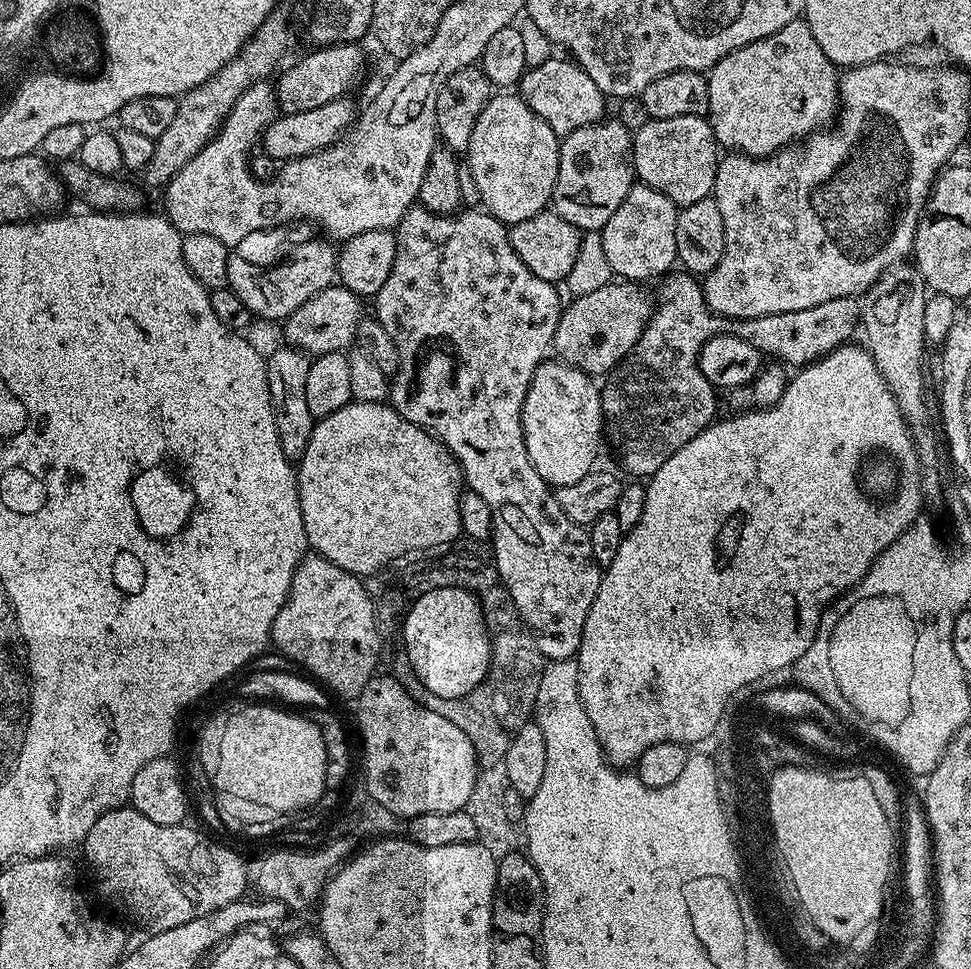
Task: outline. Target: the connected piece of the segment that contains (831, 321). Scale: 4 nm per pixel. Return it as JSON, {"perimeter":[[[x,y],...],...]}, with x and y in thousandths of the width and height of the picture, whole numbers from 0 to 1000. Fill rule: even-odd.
{"perimeter":[[[880,305],[855,308],[855,312],[847,312],[842,316],[834,316],[834,320],[806,322],[805,324],[789,324],[785,328],[760,330],[756,334],[756,346],[772,353],[784,365],[798,369],[808,377],[827,378],[846,372],[861,359],[874,354],[877,347],[883,346],[887,337],[887,311]]]}

